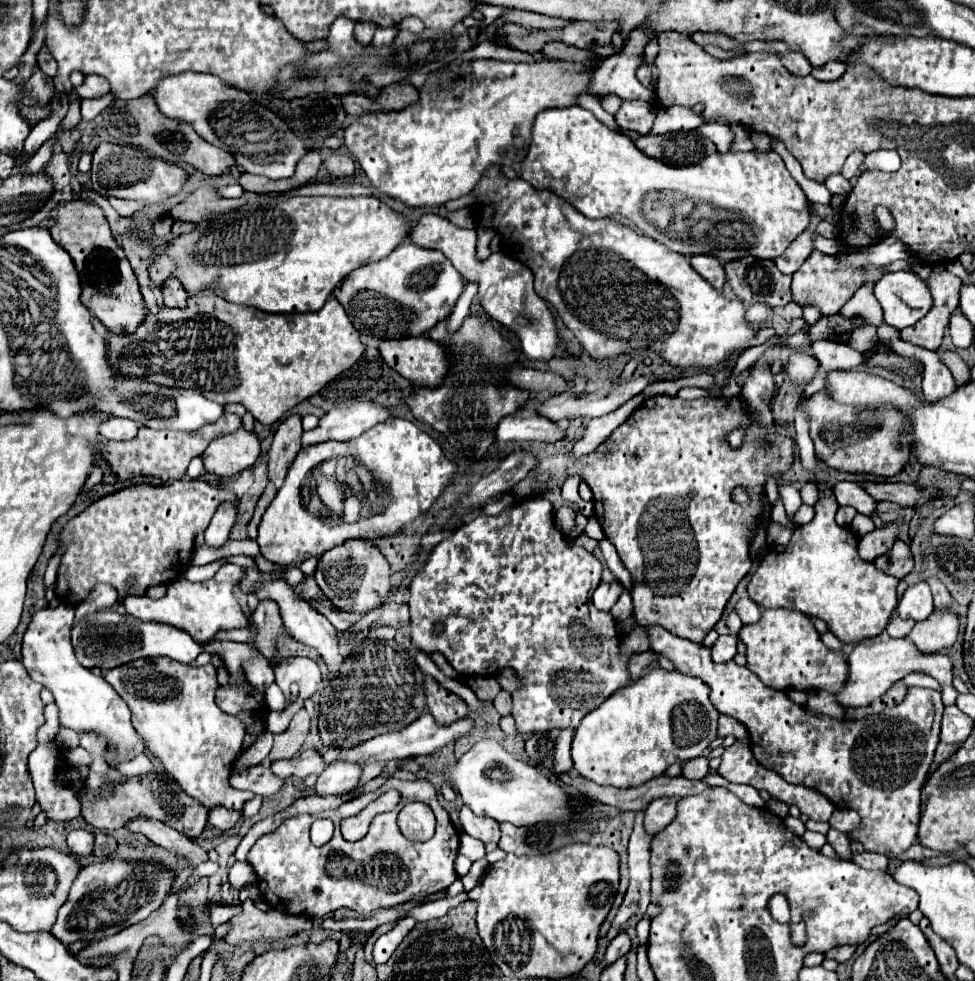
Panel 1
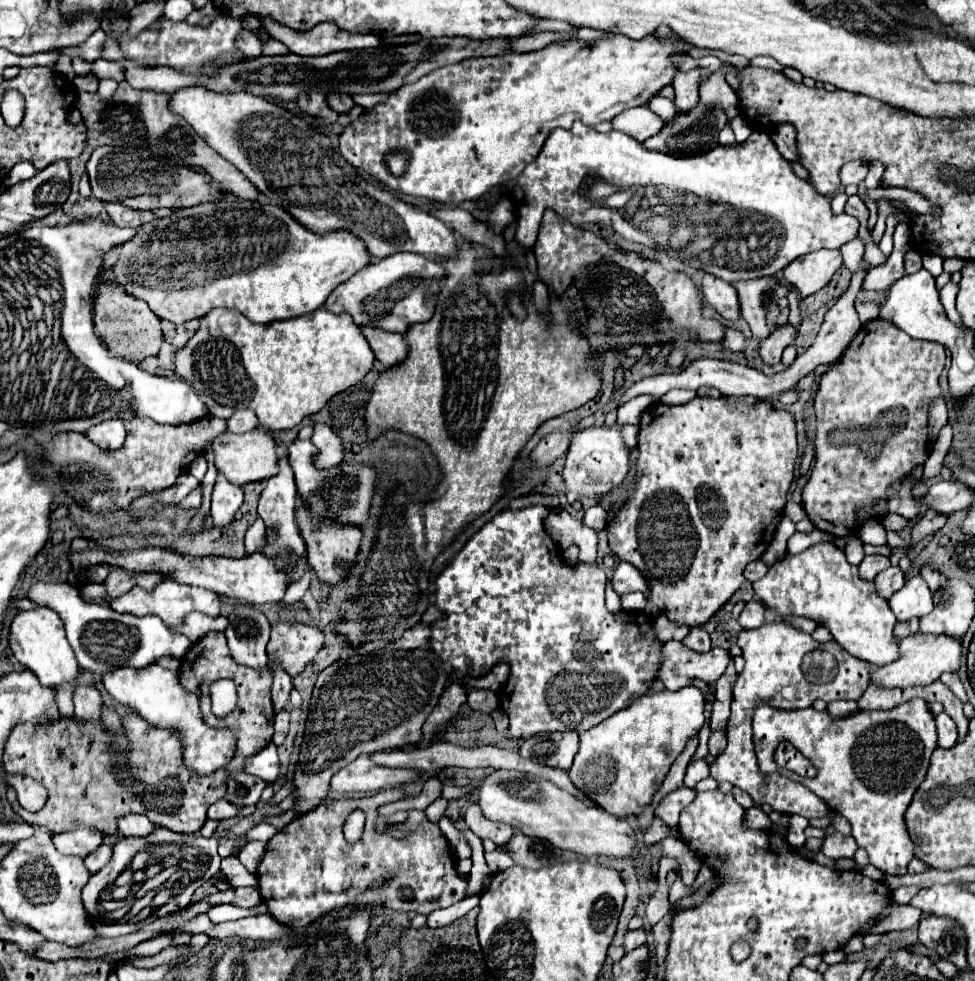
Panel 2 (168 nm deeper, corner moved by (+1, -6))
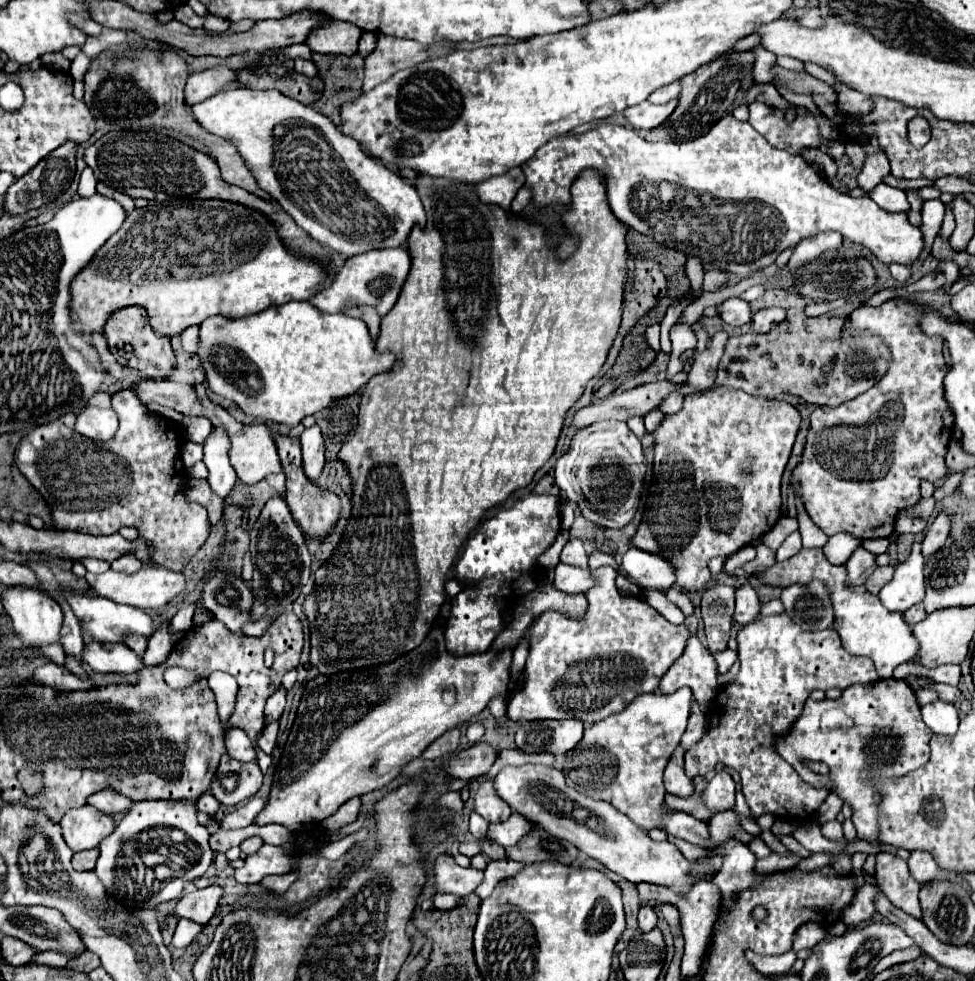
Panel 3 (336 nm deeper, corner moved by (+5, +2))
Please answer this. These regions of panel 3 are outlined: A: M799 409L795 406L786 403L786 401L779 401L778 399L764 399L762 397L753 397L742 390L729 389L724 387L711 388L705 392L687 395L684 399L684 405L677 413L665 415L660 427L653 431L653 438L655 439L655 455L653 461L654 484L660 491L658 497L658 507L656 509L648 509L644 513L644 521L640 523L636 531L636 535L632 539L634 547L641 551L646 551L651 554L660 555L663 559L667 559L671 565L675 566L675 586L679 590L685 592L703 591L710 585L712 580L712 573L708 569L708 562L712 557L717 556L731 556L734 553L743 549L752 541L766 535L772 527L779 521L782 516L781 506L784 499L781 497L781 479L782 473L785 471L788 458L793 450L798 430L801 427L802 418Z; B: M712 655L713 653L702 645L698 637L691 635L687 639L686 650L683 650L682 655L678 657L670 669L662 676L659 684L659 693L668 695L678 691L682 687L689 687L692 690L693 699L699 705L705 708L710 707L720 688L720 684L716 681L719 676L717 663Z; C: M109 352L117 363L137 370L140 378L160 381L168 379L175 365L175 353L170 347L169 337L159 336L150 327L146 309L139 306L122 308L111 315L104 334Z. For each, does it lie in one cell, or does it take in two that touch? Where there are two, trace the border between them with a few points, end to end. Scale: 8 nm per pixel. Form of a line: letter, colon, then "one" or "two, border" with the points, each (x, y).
A: one
B: one
C: one

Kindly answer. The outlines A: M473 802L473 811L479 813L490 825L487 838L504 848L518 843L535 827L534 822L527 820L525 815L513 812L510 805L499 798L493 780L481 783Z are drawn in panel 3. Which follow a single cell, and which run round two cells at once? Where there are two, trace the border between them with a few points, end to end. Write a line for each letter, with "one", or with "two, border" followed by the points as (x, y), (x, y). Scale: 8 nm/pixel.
A: two, border (512, 811), (508, 818), (489, 823)

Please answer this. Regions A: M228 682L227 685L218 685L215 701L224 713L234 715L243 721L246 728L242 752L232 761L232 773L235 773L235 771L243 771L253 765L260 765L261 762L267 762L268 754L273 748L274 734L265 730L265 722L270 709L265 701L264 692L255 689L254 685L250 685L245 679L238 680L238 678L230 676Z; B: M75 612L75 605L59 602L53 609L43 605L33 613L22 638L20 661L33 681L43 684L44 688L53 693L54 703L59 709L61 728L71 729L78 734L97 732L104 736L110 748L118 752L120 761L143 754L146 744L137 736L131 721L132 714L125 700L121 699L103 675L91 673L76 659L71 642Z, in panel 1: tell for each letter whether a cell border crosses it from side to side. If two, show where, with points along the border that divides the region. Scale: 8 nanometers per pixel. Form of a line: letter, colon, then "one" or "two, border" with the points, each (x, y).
A: two, border (265, 730), (248, 748), (234, 764)
B: one

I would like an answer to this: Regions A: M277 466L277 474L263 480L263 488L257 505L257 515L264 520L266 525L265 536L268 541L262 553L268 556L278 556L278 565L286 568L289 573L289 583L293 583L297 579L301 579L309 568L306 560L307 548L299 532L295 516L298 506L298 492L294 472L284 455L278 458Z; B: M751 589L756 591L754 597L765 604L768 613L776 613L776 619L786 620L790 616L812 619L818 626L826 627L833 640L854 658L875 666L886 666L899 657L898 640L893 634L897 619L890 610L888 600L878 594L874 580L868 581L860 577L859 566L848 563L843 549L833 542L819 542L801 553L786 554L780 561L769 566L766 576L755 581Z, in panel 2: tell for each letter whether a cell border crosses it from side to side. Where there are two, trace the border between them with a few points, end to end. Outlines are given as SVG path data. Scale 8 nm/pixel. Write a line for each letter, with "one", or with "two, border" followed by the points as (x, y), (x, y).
A: one
B: one

